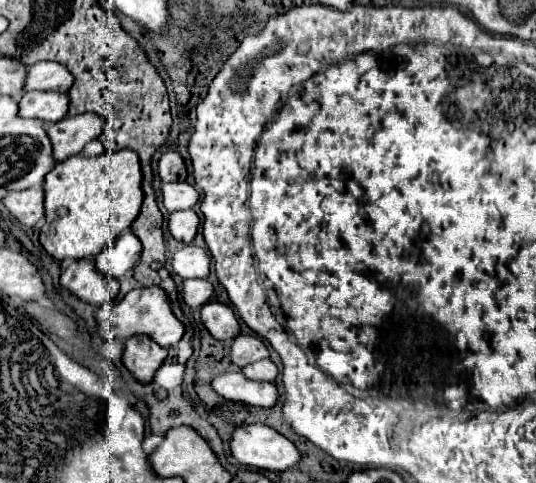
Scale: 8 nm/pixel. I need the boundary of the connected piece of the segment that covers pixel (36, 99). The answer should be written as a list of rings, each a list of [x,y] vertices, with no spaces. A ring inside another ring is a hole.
[[[26,92],[20,100],[22,118],[38,118],[46,124],[62,120],[68,112],[68,94],[58,92]]]

